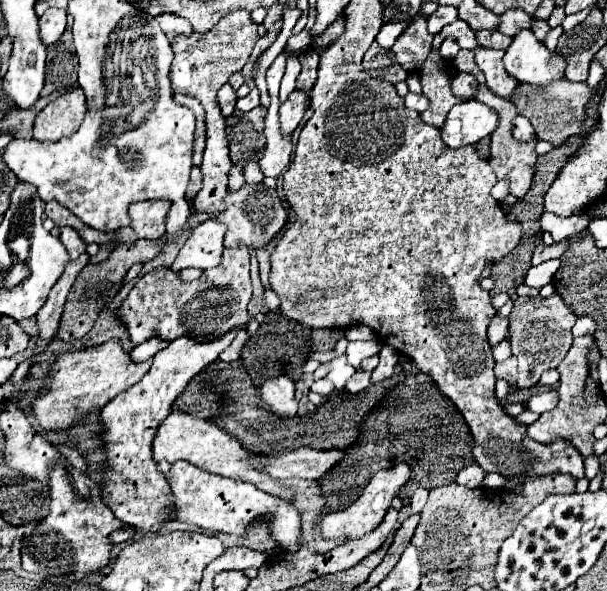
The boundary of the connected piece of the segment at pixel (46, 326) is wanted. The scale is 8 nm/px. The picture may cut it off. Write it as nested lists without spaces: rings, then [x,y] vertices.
[[[81,254],[77,260],[69,260],[61,278],[55,282],[55,286],[51,288],[43,308],[37,312],[37,326],[39,326],[39,344],[37,344],[37,350],[35,352],[43,352],[47,342],[53,340],[55,332],[57,332],[57,326],[59,326],[59,318],[61,318],[61,312],[63,312],[63,304],[65,304],[65,298],[75,282],[75,276],[81,272],[83,266],[87,266],[89,262],[89,254]]]

